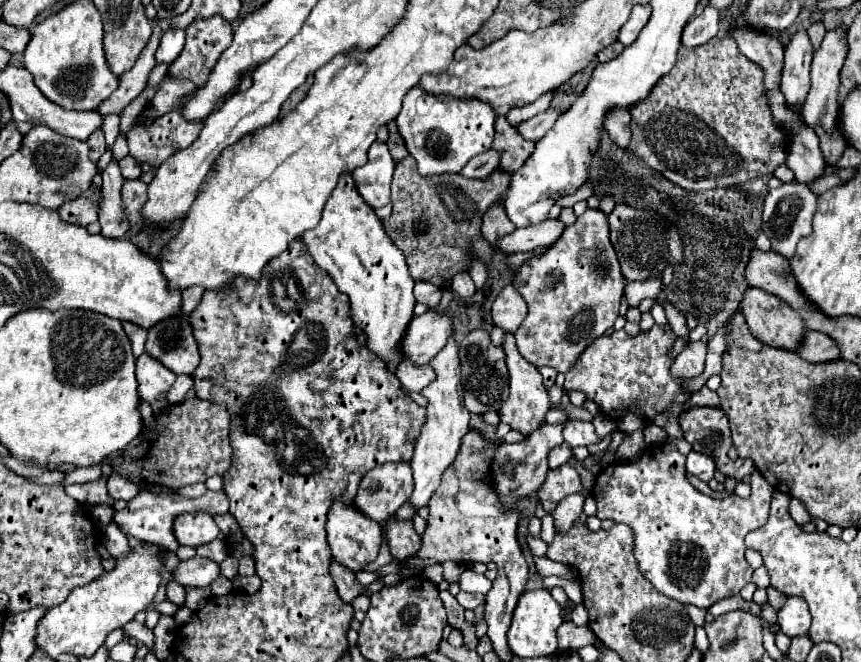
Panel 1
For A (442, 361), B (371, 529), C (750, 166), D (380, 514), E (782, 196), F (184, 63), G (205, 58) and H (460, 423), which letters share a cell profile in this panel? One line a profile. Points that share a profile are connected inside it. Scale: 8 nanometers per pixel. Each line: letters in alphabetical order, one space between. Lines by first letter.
A H
B
C
D
E
F G

